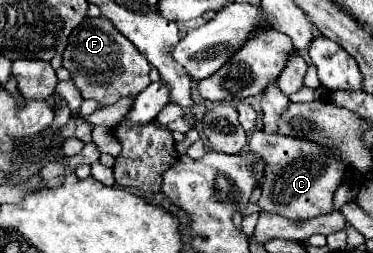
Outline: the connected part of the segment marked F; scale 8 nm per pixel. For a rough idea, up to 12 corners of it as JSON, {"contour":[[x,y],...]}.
{"contour":[[103,17],[71,31],[63,67],[101,107],[151,83],[149,61]]}

